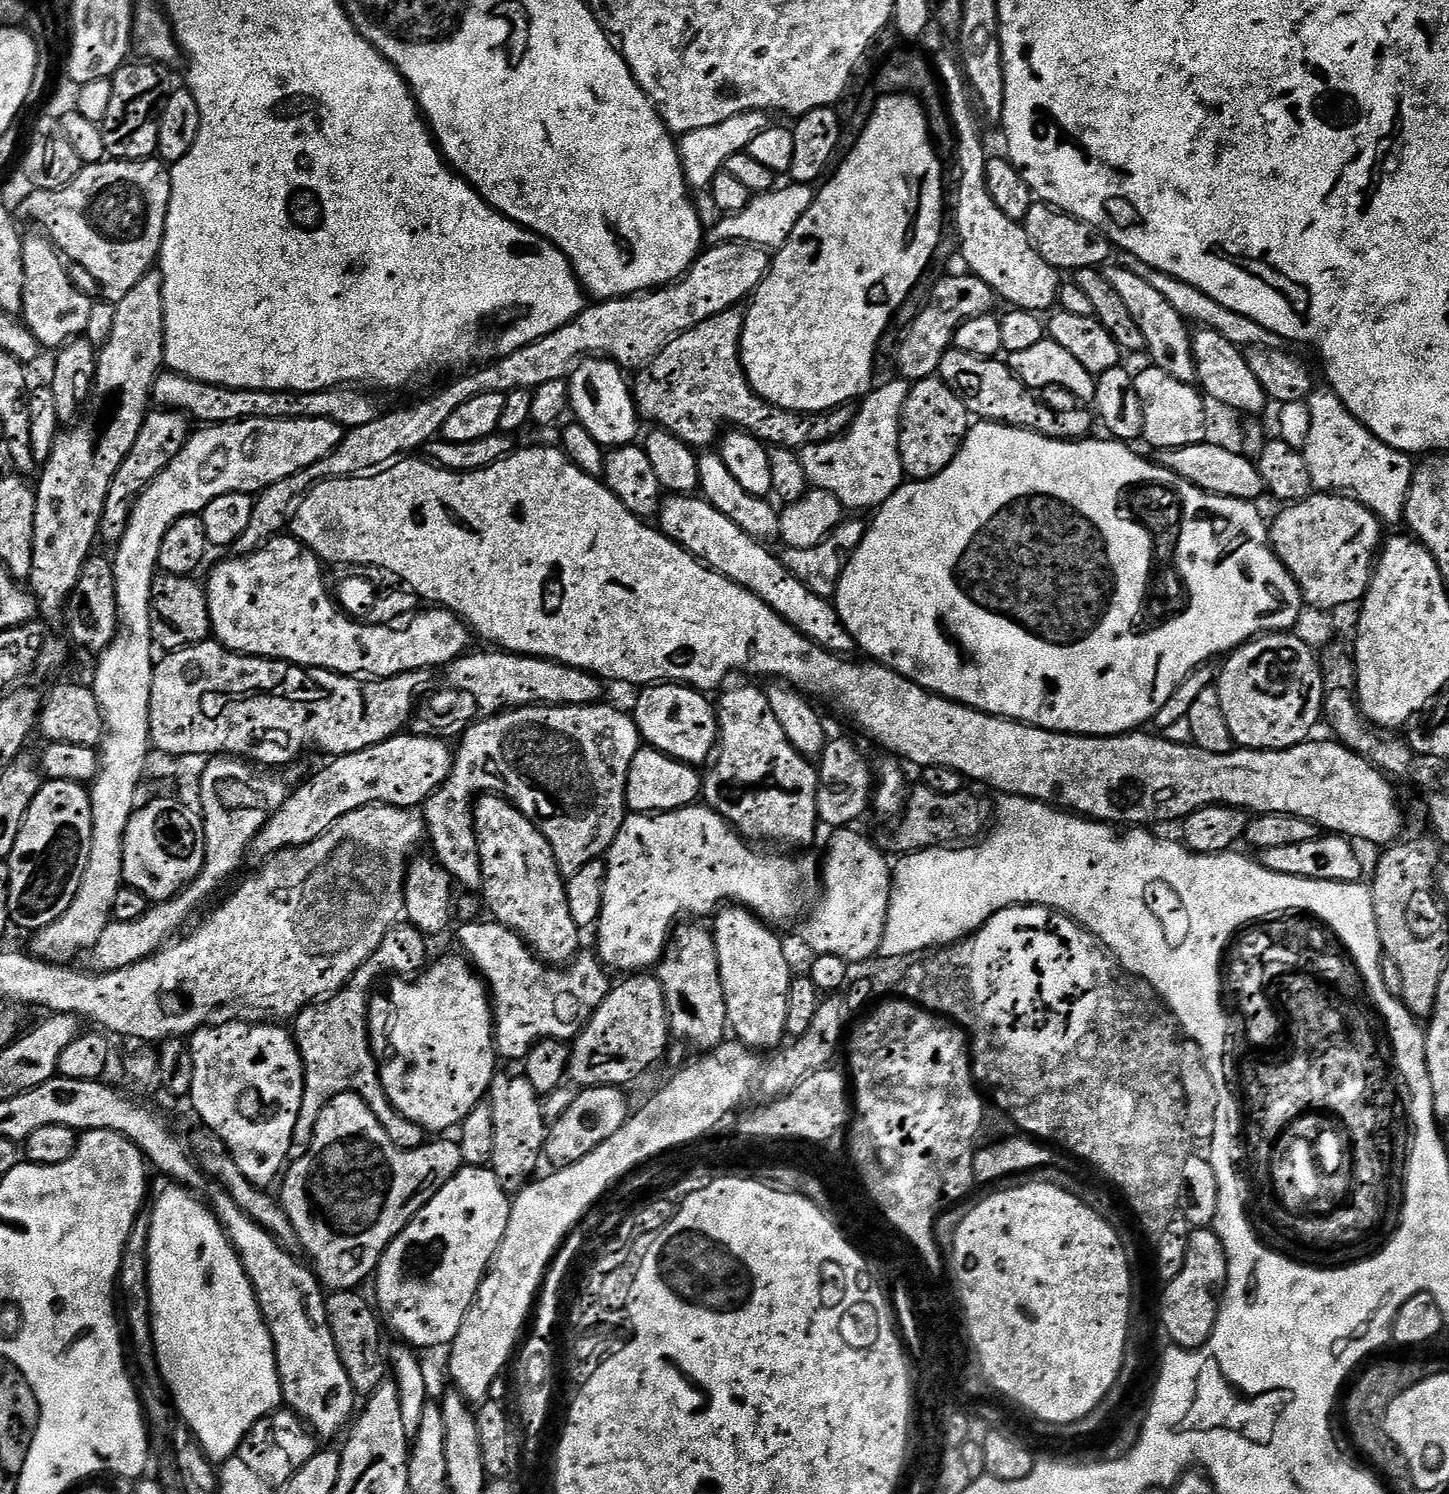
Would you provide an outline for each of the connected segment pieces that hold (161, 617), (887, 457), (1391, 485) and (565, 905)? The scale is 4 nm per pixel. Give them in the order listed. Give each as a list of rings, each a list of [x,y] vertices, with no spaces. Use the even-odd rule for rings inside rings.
[[[169,572],[157,575],[153,582],[152,601],[150,602],[150,626],[152,639],[157,649],[164,648],[165,653],[177,652],[180,648],[189,648],[212,636],[210,606],[205,585],[192,576],[175,576]]]
[[[903,378],[895,379],[886,381],[881,388],[873,387],[863,397],[864,405],[859,405],[852,425],[844,435],[837,436],[835,440],[827,440],[821,444],[811,444],[799,449],[802,467],[806,469],[809,485],[834,494],[834,498],[838,498],[838,502],[842,502],[845,509],[875,510],[890,499],[899,490],[901,484],[905,483],[906,473],[900,457],[900,415],[904,413],[906,398],[910,394],[912,384]]]
[[[1329,385],[1313,387],[1307,401],[1310,431],[1302,451],[1313,487],[1317,491],[1352,493],[1385,525],[1401,525],[1412,484],[1413,457],[1382,443],[1364,424],[1354,419]]]
[[[495,794],[481,795],[473,803],[472,821],[476,831],[484,883],[482,900],[487,911],[488,908],[492,911],[489,912],[491,919],[498,924],[505,924],[519,936],[523,936],[529,950],[545,964],[564,966],[575,960],[581,951],[582,930],[576,925],[574,918],[570,918],[570,902],[566,902],[564,889],[566,878],[560,873],[560,867],[554,858],[554,850],[550,842],[546,842],[542,830],[538,830],[538,826],[534,826],[534,822],[530,822],[530,818],[526,818],[526,814],[522,814],[522,810],[515,808],[509,800]]]

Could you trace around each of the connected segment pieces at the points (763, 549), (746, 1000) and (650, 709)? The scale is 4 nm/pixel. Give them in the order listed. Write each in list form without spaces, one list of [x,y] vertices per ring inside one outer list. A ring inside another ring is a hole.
[[[668,494],[663,497],[658,511],[659,531],[675,544],[691,552],[712,571],[750,590],[766,606],[770,606],[790,626],[794,626],[818,646],[838,656],[847,657],[857,651],[856,639],[846,630],[835,603],[827,596],[814,594],[806,582],[794,578],[783,559],[771,552],[769,545],[758,542],[742,526],[730,522],[722,510],[696,494]]]
[[[743,906],[721,907],[715,920],[718,970],[731,1035],[753,1050],[775,1049],[786,1036],[786,1002],[794,979],[784,944],[765,921]]]
[[[657,682],[641,692],[644,693],[636,700],[634,719],[643,743],[683,764],[707,765],[720,738],[717,705],[713,701],[711,704],[705,693],[679,682]]]

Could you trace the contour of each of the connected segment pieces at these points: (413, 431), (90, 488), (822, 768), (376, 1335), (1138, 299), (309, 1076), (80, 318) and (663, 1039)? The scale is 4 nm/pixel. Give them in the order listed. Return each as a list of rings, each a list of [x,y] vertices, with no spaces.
[[[735,242],[730,244],[717,244],[713,243],[712,248],[705,247],[701,251],[700,255],[697,256],[694,263],[692,263],[691,268],[680,277],[679,281],[675,284],[666,284],[663,288],[653,288],[647,292],[642,292],[634,296],[621,296],[619,300],[602,300],[592,305],[585,307],[583,312],[579,312],[575,318],[571,320],[566,326],[562,326],[558,330],[554,330],[554,334],[546,334],[546,338],[542,338],[538,342],[530,342],[526,346],[522,346],[518,350],[514,350],[514,354],[509,356],[502,356],[496,359],[493,359],[493,364],[488,364],[485,368],[480,368],[477,372],[472,372],[469,376],[464,376],[461,380],[456,380],[453,384],[448,384],[445,386],[441,392],[436,392],[433,396],[428,396],[425,400],[420,400],[417,404],[408,404],[405,408],[396,408],[393,412],[385,411],[378,418],[374,418],[374,422],[366,422],[366,426],[358,426],[357,428],[350,428],[345,431],[342,442],[338,442],[338,446],[330,453],[326,454],[326,458],[322,458],[318,462],[314,462],[314,466],[306,466],[306,470],[298,470],[298,474],[290,474],[290,478],[282,478],[282,482],[274,482],[274,486],[265,488],[263,492],[259,493],[255,497],[254,503],[252,505],[252,517],[250,518],[250,526],[246,526],[246,530],[242,530],[242,534],[236,539],[234,545],[235,551],[240,554],[247,554],[250,552],[256,551],[261,544],[272,539],[273,536],[281,535],[289,527],[290,517],[294,511],[294,505],[299,501],[300,497],[306,495],[314,485],[319,484],[322,480],[345,480],[346,477],[350,478],[374,478],[378,474],[382,474],[386,470],[390,470],[399,462],[399,460],[411,457],[412,452],[415,448],[423,449],[425,446],[432,443],[433,440],[437,439],[443,433],[444,427],[446,426],[446,418],[450,418],[450,414],[454,414],[454,410],[458,410],[458,406],[462,406],[462,402],[470,402],[470,398],[474,398],[478,394],[507,394],[513,392],[514,390],[522,390],[523,388],[529,390],[535,390],[538,386],[542,386],[542,382],[558,382],[559,380],[565,379],[571,373],[572,369],[576,367],[578,361],[581,358],[587,357],[591,354],[596,358],[607,358],[610,360],[616,361],[621,368],[625,370],[639,370],[648,363],[649,360],[655,358],[660,351],[666,345],[668,345],[669,340],[673,340],[676,336],[681,336],[686,330],[690,330],[694,326],[698,326],[702,322],[706,322],[706,318],[714,318],[714,314],[722,314],[727,310],[727,308],[735,308],[737,306],[743,305],[745,301],[751,297],[752,293],[755,292],[756,287],[759,286],[761,282],[765,280],[768,276],[769,270],[772,268],[772,256],[770,255],[769,249],[759,248],[756,244],[737,244]]]
[[[158,270],[148,272],[126,298],[115,301],[115,306],[114,330],[110,330],[110,338],[99,349],[96,377],[82,408],[84,420],[77,419],[69,432],[67,429],[57,436],[54,450],[34,484],[34,566],[26,584],[39,615],[48,622],[55,616],[63,617],[68,599],[78,586],[82,566],[93,555],[110,482],[114,482],[118,466],[126,462],[126,454],[130,454],[134,438],[142,430],[156,377],[165,367],[162,274]]]
[[[829,739],[824,751],[818,756],[818,790],[816,791],[816,814],[821,825],[829,824],[829,829],[847,828],[855,825],[855,820],[863,814],[874,800],[874,768],[868,765],[864,752],[852,740]]]
[[[333,1291],[326,1299],[326,1314],[330,1322],[330,1330],[334,1334],[334,1342],[338,1346],[338,1354],[342,1358],[342,1366],[346,1366],[346,1374],[353,1388],[360,1394],[371,1394],[379,1384],[383,1384],[390,1372],[390,1364],[386,1359],[386,1344],[380,1333],[382,1320],[374,1307],[373,1301],[363,1296],[363,1291]]]
[[[1109,267],[1106,272],[1110,286],[1118,290],[1126,310],[1130,310],[1134,322],[1138,322],[1138,330],[1142,330],[1142,338],[1146,338],[1148,343],[1147,351],[1152,352],[1151,363],[1157,368],[1166,370],[1166,374],[1178,378],[1178,382],[1195,385],[1197,378],[1196,363],[1192,357],[1193,333],[1188,332],[1189,325],[1185,318],[1180,316],[1178,310],[1174,310],[1174,306],[1170,306],[1170,302],[1150,286],[1145,278],[1140,277],[1136,270],[1111,268]]]
[[[407,922],[397,923],[382,938],[382,944],[348,983],[332,996],[307,1004],[294,1017],[294,1039],[300,1049],[300,1057],[304,1063],[304,1101],[298,1114],[298,1122],[294,1126],[294,1138],[290,1142],[289,1161],[302,1158],[310,1150],[310,1142],[314,1134],[314,1126],[318,1122],[318,1114],[330,1101],[343,1092],[357,1092],[374,1110],[378,1122],[390,1134],[390,1142],[399,1148],[419,1148],[425,1143],[426,1133],[414,1122],[397,1112],[395,1106],[388,1101],[388,1095],[380,1081],[380,1070],[376,1067],[376,1058],[372,1055],[372,1045],[368,1038],[368,1004],[372,1001],[376,979],[387,972],[396,972],[397,977],[412,978],[429,963],[428,944],[425,933]]]
[[[47,235],[23,237],[22,266],[24,267],[24,310],[22,319],[28,325],[28,329],[34,334],[41,349],[59,350],[72,340],[81,339],[90,322],[90,310],[94,303],[93,297],[88,297],[82,289],[76,288],[72,276],[68,273],[69,265],[65,257],[61,255],[55,244],[48,239]]]
[[[632,974],[612,991],[594,1010],[588,1025],[571,1041],[572,1057],[568,1076],[584,1088],[601,1086],[628,1086],[651,1064],[660,1060],[664,1047],[670,1041],[666,998],[659,979],[652,974]]]

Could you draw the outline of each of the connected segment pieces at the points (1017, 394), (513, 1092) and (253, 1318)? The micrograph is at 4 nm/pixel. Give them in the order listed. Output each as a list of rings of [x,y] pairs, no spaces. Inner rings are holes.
[[[955,346],[949,348],[948,353],[940,363],[939,379],[943,380],[950,390],[954,390],[964,399],[973,417],[984,422],[994,424],[1008,424],[1011,428],[1029,428],[1052,440],[1082,440],[1089,435],[1094,424],[1094,416],[1087,407],[1076,406],[1069,412],[1055,412],[1048,404],[1039,400],[1033,389],[1027,388],[1014,373],[1008,369],[1003,359],[991,356],[975,356],[963,352]]]
[[[498,1074],[492,1079],[490,1107],[494,1122],[494,1158],[490,1167],[504,1191],[515,1194],[537,1175],[540,1168],[539,1158],[549,1130],[543,1122],[542,1097],[523,1074]]]
[[[175,1182],[169,1183],[169,1188],[156,1200],[156,1205],[150,1209],[152,1225],[150,1226],[150,1242],[148,1243],[148,1289],[150,1290],[150,1306],[152,1307],[152,1337],[156,1343],[156,1360],[159,1373],[168,1382],[185,1420],[192,1427],[195,1439],[198,1441],[208,1459],[213,1462],[229,1460],[234,1453],[240,1451],[240,1445],[255,1429],[261,1420],[272,1415],[281,1407],[284,1391],[280,1385],[280,1375],[276,1365],[274,1342],[270,1338],[270,1330],[260,1312],[260,1304],[256,1300],[256,1292],[252,1289],[252,1279],[242,1266],[236,1247],[228,1240],[228,1234],[220,1225],[216,1213],[207,1203],[199,1200],[195,1191],[189,1190]]]

